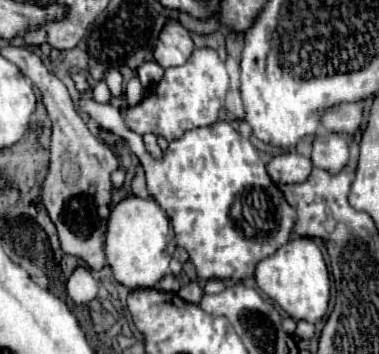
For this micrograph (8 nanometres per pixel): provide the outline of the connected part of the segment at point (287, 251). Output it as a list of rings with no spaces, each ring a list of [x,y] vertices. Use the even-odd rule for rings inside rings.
[[[291,238],[275,254],[261,260],[255,268],[257,286],[277,302],[291,318],[319,322],[329,306],[329,272],[321,250],[311,238]]]

